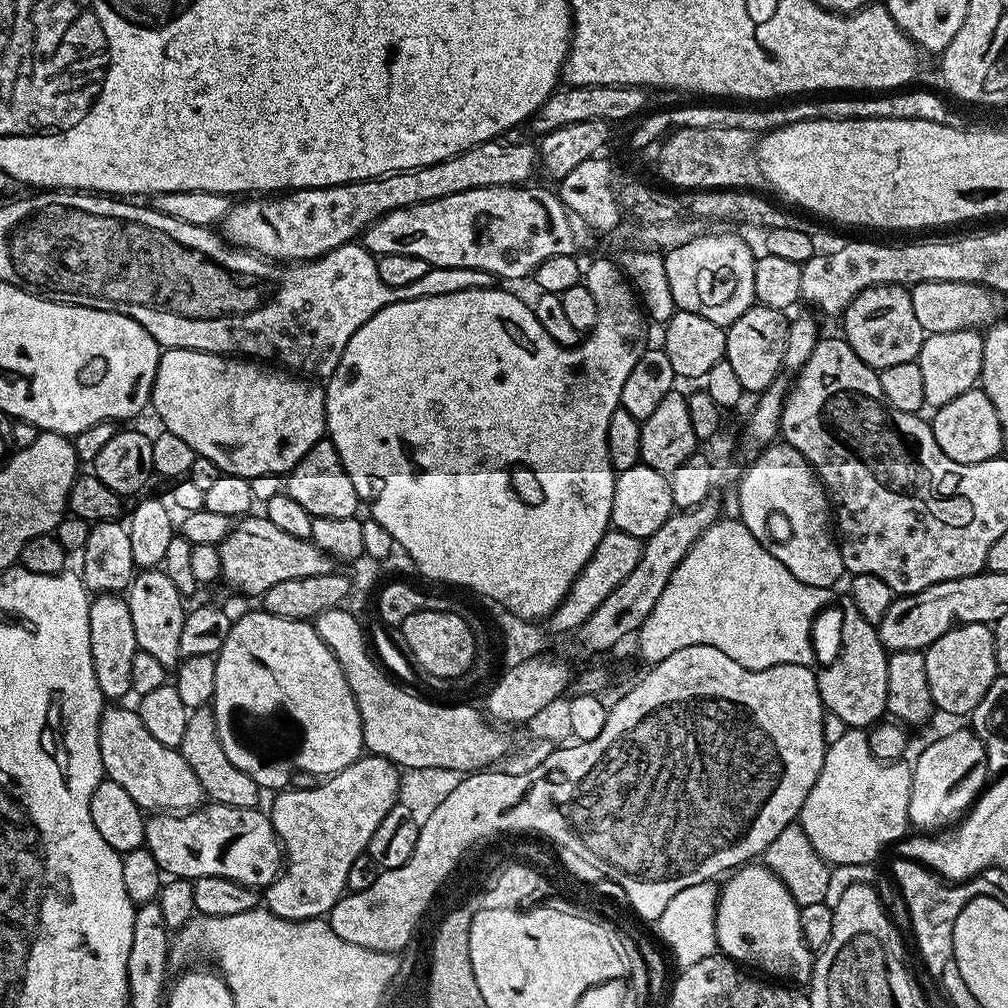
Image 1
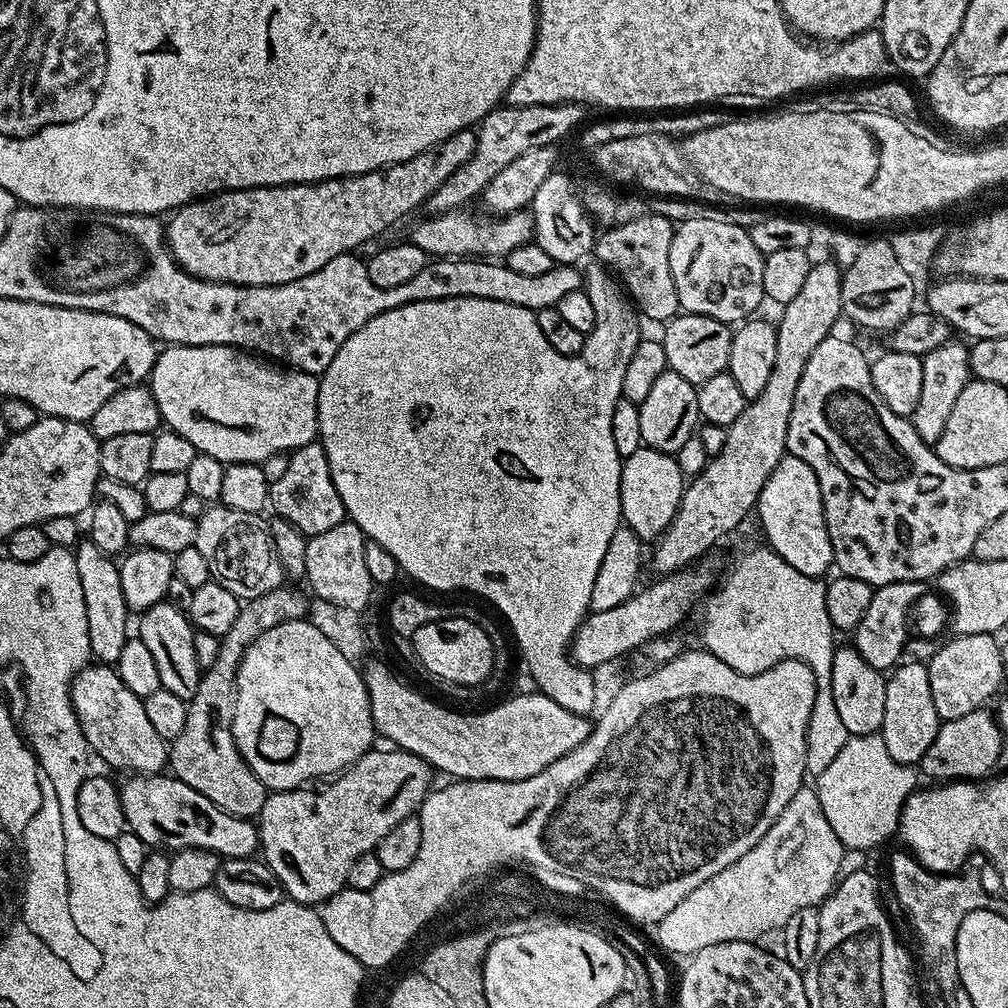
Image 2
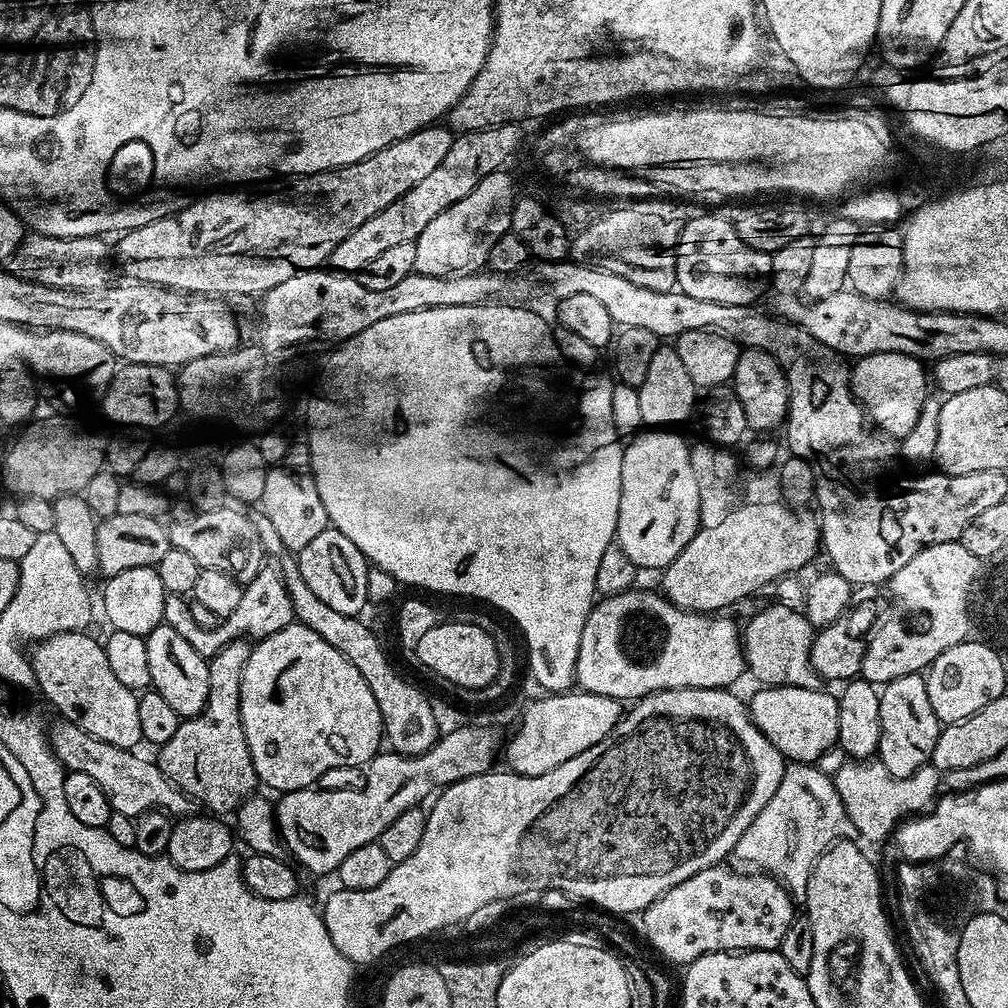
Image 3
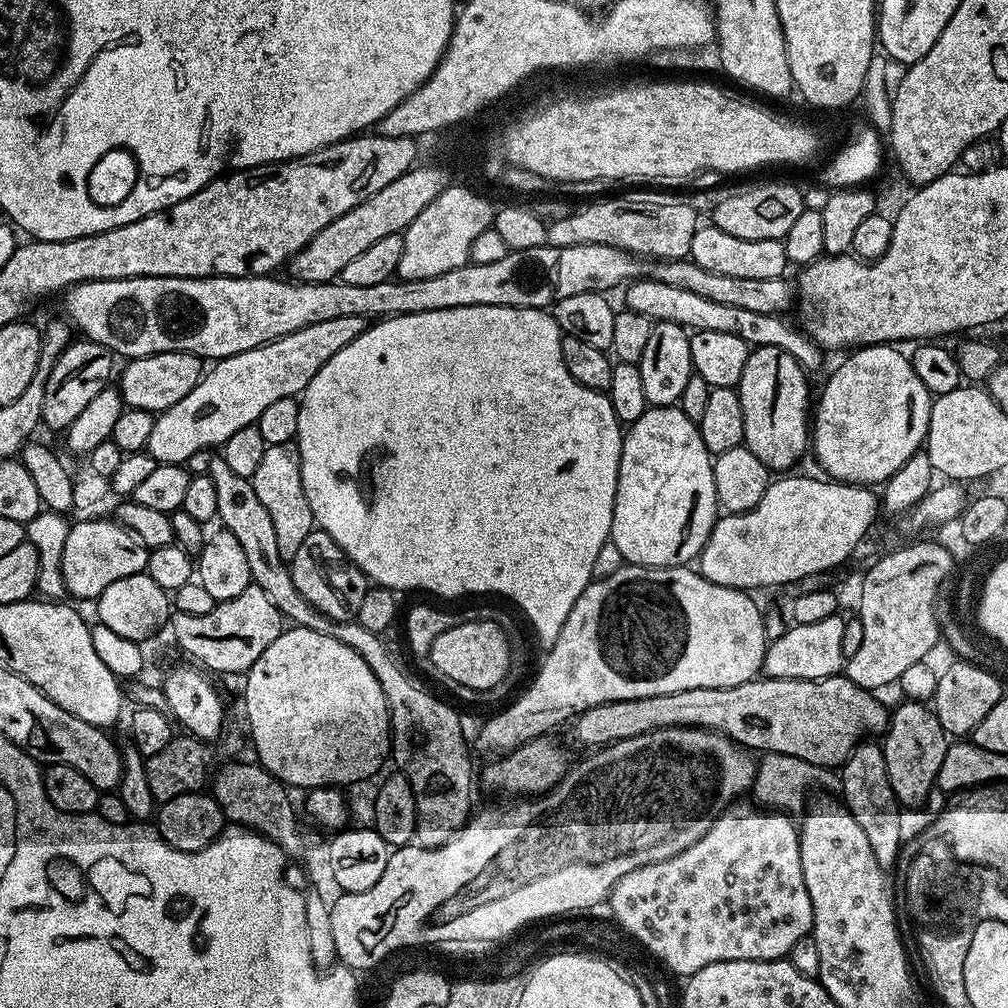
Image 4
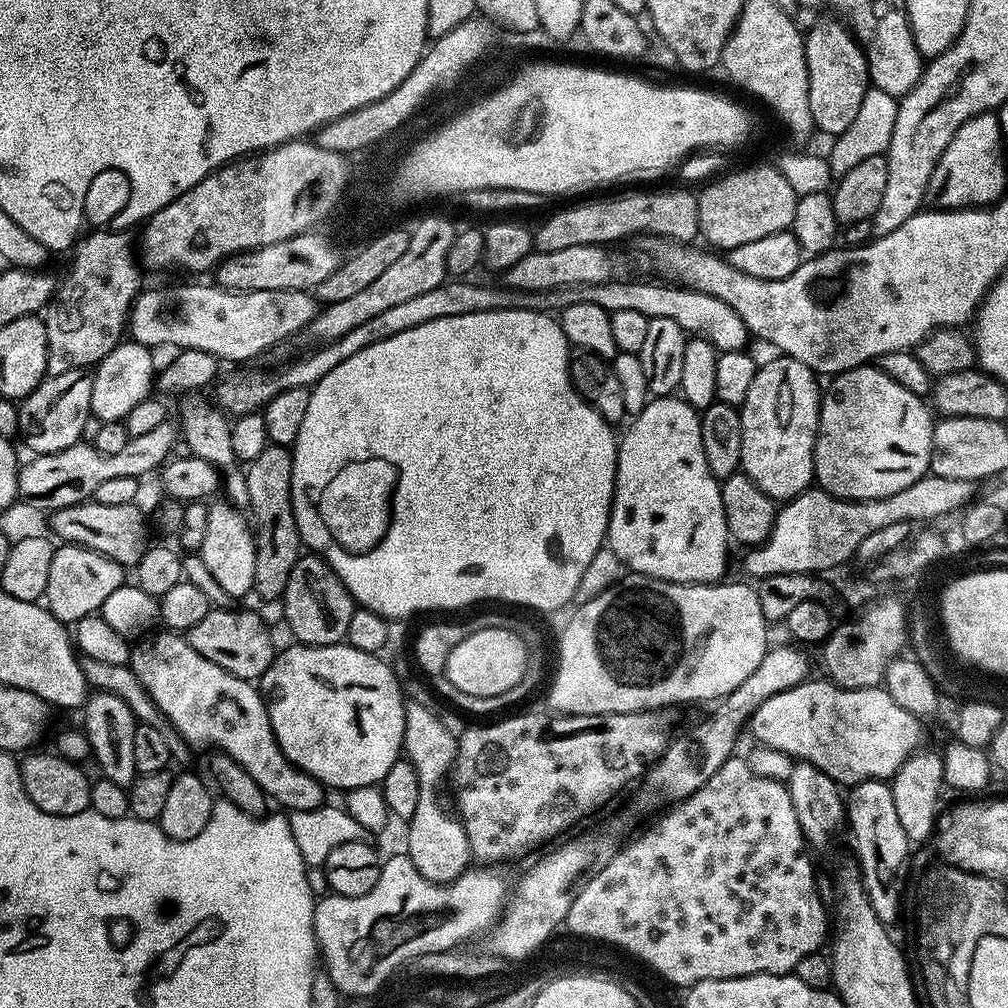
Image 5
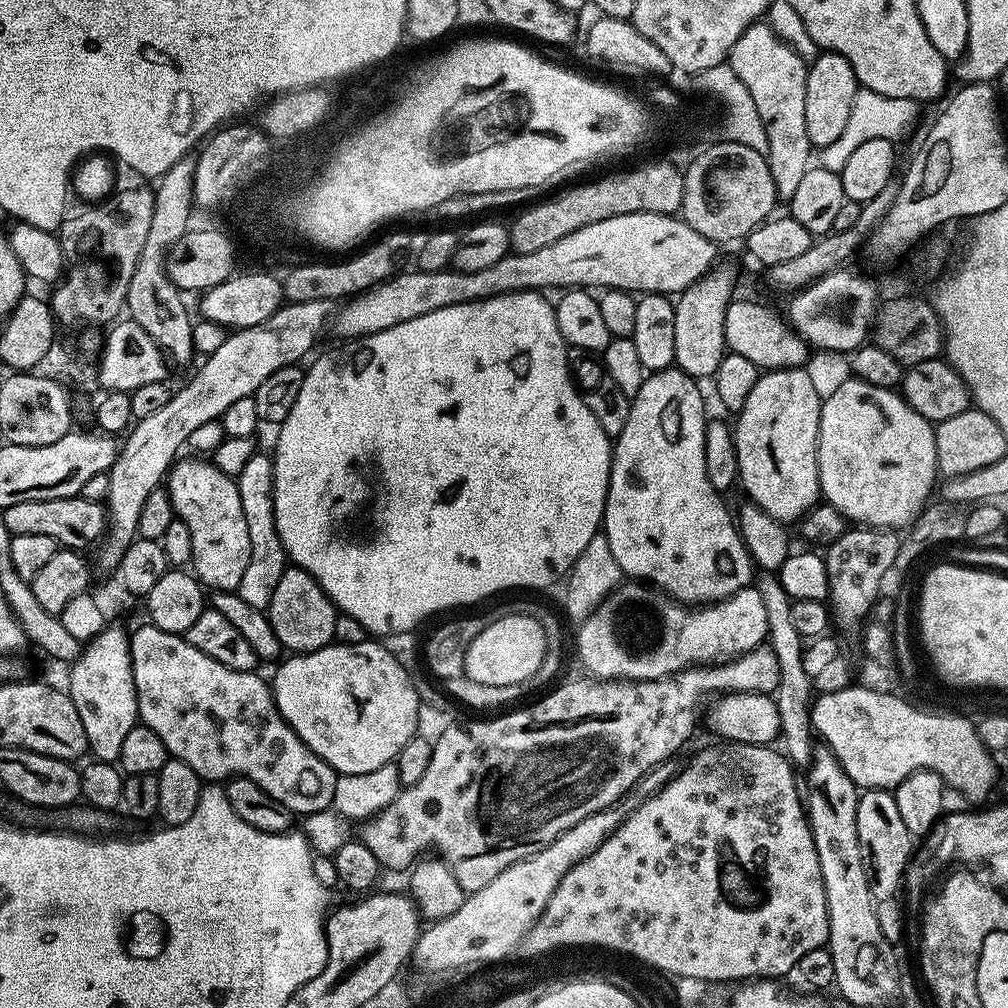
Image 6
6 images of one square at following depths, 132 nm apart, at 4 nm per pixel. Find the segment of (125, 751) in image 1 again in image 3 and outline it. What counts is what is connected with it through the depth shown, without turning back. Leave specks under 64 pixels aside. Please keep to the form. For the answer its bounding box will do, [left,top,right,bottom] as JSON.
[30,630,142,749]

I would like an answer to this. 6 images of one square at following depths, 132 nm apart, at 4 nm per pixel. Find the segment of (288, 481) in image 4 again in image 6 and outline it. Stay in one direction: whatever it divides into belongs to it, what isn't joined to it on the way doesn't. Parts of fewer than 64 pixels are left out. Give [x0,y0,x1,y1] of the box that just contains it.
[235,454,289,609]

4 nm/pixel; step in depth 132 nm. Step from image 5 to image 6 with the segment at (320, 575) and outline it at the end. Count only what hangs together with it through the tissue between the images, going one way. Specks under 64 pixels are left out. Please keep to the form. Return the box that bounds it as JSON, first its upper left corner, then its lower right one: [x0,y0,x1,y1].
[266,567,338,653]

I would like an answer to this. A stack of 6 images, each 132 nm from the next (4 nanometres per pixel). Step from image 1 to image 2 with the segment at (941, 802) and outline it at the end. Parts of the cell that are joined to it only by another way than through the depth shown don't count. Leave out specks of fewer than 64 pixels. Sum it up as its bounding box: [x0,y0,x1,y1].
[918,707,1006,782]

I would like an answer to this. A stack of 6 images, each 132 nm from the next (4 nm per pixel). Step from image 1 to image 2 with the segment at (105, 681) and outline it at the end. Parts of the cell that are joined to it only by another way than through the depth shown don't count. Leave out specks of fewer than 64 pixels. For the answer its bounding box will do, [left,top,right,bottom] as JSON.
[74,539,130,665]

